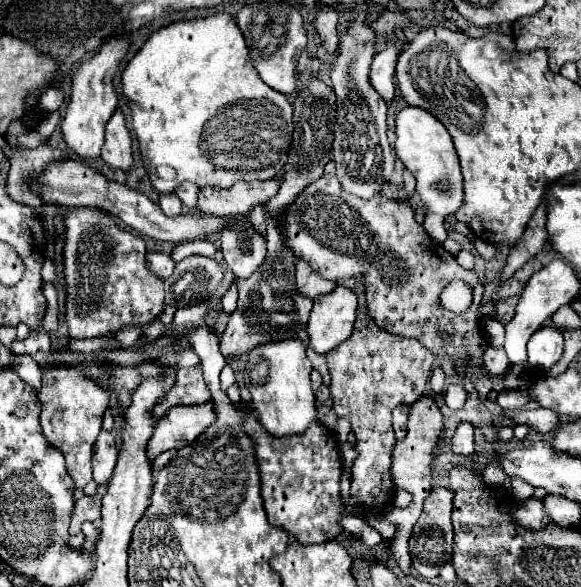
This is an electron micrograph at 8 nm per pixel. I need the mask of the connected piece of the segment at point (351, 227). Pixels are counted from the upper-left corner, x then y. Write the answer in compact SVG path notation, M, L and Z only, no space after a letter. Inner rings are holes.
M329 162L325 166L323 178L309 184L295 198L293 208L285 214L285 224L281 224L281 228L285 228L285 236L289 236L289 244L293 244L293 252L297 252L297 258L307 260L309 266L319 276L327 280L335 280L335 282L349 280L357 274L363 276L369 316L381 330L387 330L391 334L399 334L405 338L415 338L433 354L449 356L457 368L469 366L469 364L483 368L483 354L489 348L489 340L479 322L479 304L483 300L483 284L473 270L461 268L455 262L455 256L449 254L437 240L433 240L425 232L425 228L415 222L411 214L413 214L413 208L409 206L405 198L387 198L383 194L377 194L369 200L363 200L359 196L345 192L337 180L335 164ZM455 278L461 278L473 286L473 304L463 314L449 312L439 304L441 290ZM441 332L449 334L449 344L441 340Z

